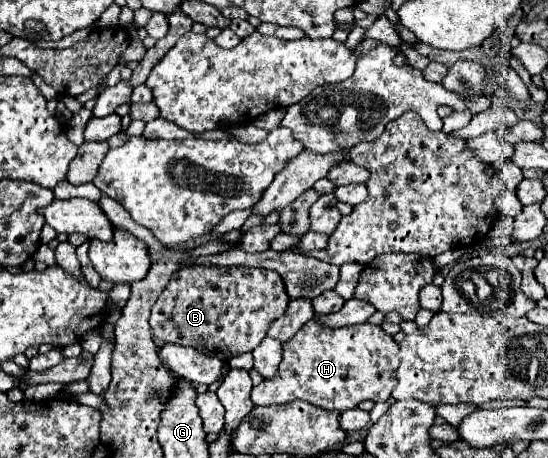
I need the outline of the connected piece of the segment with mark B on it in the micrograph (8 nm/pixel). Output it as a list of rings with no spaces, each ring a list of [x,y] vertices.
[[[181,267],[171,275],[169,285],[153,305],[149,325],[153,335],[165,343],[193,347],[205,355],[229,361],[235,355],[253,351],[261,343],[269,325],[287,309],[289,297],[285,293],[283,279],[279,279],[277,271],[249,267]]]

